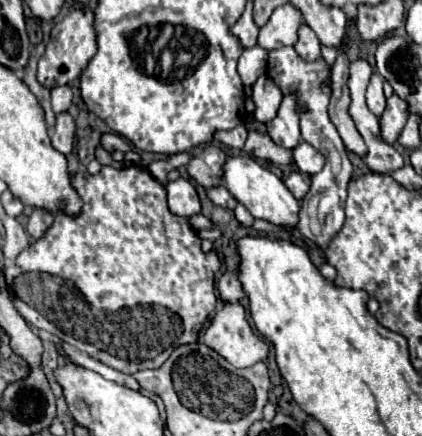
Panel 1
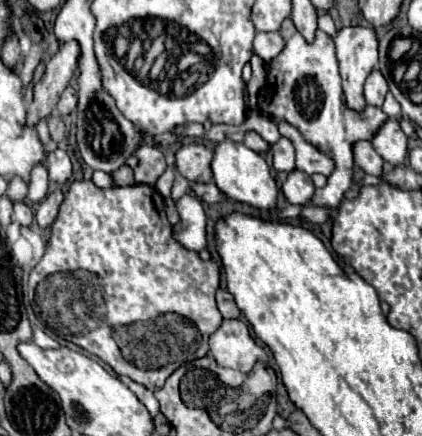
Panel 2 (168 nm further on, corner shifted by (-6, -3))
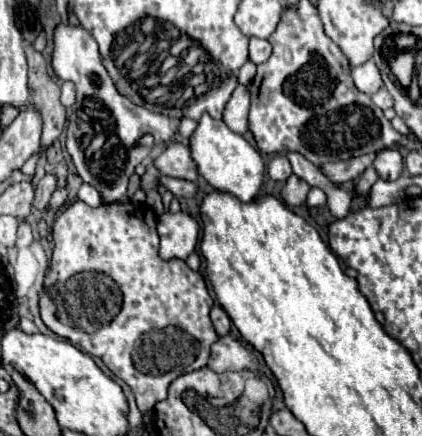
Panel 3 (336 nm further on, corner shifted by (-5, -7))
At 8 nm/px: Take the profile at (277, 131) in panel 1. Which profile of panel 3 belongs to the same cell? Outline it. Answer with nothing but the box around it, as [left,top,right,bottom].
[267,156,291,182]

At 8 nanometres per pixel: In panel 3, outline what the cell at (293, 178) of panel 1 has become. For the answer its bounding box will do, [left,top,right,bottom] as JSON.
[281,174,311,206]

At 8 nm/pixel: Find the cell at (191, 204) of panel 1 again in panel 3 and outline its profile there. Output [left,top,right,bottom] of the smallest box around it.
[157,214,199,260]

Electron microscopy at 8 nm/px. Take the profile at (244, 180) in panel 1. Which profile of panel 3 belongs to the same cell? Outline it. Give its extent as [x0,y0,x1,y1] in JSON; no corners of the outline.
[189,114,263,202]

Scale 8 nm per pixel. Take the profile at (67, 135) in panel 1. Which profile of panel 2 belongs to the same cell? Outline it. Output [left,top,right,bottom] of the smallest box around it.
[48,148,72,182]

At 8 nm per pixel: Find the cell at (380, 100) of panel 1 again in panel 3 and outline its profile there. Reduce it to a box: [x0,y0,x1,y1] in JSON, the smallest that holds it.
[353,60,383,96]

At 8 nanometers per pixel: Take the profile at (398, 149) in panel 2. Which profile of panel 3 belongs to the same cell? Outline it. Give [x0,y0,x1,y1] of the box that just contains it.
[373,150,403,180]

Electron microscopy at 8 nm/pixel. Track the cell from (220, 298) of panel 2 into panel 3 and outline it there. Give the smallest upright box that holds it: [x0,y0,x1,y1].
[211,306,231,336]

